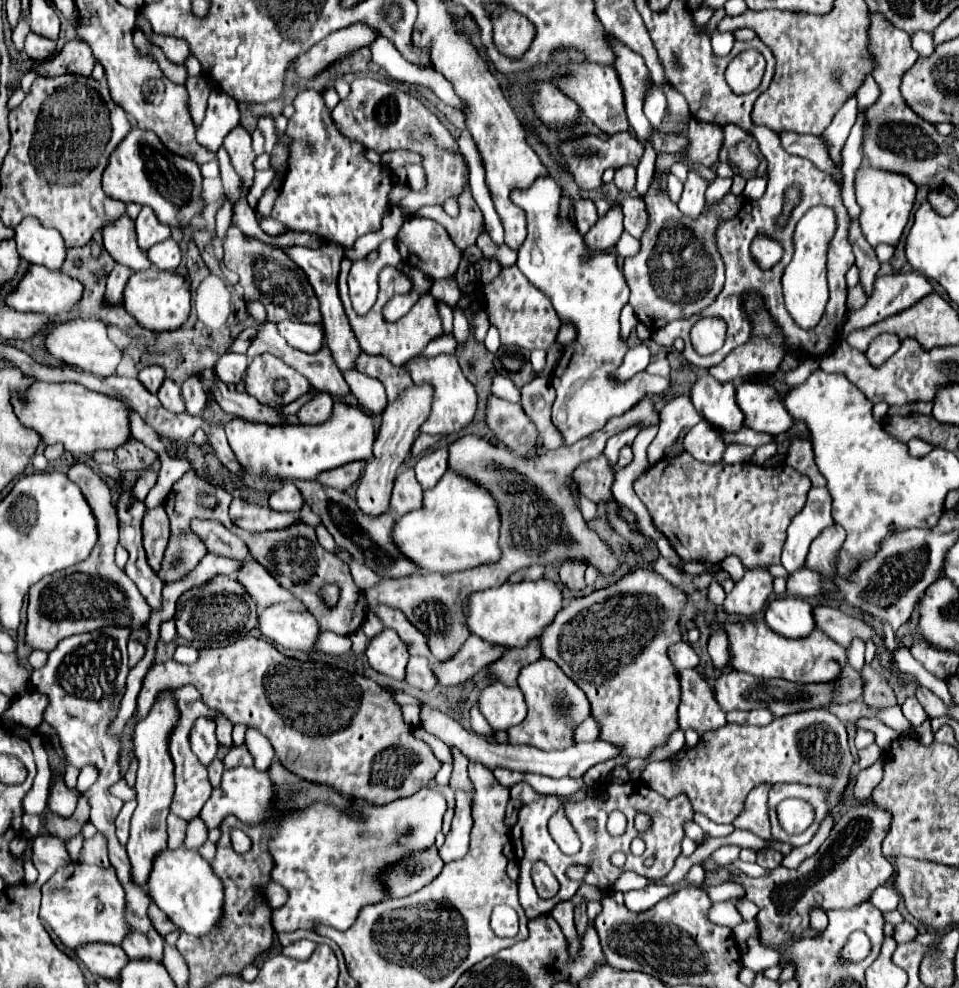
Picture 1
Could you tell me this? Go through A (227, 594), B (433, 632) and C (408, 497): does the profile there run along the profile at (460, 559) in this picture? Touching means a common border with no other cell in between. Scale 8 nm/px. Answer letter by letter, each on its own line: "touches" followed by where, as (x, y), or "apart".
A: apart
B: touches (459, 570)
C: touches (414, 510)

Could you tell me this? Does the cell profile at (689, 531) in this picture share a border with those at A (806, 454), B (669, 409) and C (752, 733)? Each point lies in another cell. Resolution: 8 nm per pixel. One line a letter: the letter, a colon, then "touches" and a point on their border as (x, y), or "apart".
A: touches (799, 472)
B: touches (658, 460)
C: apart

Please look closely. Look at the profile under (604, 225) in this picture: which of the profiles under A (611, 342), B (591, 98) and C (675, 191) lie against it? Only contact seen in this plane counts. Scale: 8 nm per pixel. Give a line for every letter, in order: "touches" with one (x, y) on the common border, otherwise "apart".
A: touches (592, 254)
B: apart
C: apart

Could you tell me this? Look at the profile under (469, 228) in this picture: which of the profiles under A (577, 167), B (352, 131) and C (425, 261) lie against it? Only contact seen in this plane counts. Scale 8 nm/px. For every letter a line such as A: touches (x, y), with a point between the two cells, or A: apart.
A: apart
B: touches (432, 204)
C: touches (444, 229)

